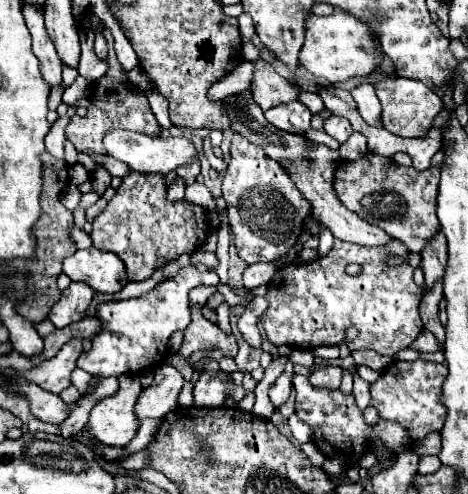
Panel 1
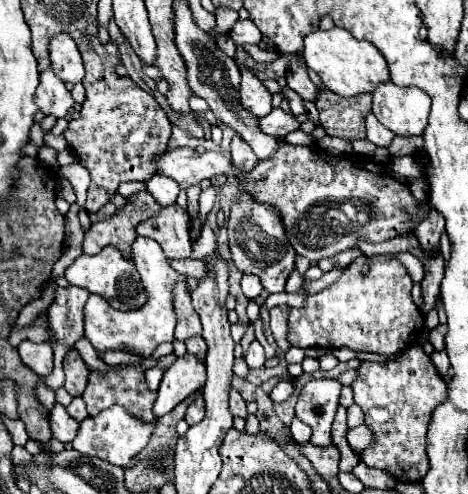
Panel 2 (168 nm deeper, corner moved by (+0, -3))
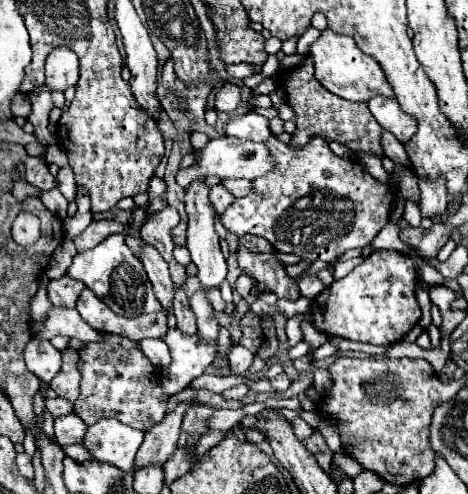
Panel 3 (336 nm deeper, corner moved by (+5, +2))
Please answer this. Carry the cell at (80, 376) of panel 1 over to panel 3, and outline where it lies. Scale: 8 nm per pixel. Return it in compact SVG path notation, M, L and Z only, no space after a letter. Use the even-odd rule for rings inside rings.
M107 334L101 342L79 350L81 394L75 402L75 414L89 426L101 418L117 418L137 430L149 430L159 424L167 412L167 400L157 384L157 372L137 342Z

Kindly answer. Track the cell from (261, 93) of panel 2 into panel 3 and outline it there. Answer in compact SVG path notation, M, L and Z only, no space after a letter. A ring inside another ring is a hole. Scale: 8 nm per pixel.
M225 82L217 92L215 108L221 112L233 112L237 106L241 106L241 86Z

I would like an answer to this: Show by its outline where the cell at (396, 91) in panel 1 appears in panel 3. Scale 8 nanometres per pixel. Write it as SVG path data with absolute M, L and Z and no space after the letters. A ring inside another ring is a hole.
M375 96L369 100L369 110L375 120L403 144L417 132L415 118L403 114L403 108L393 98Z

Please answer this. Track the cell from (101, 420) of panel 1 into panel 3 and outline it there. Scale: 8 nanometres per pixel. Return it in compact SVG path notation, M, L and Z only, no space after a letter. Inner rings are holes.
M99 420L87 428L83 446L99 462L109 462L125 472L133 470L133 458L143 442L143 432L115 420Z

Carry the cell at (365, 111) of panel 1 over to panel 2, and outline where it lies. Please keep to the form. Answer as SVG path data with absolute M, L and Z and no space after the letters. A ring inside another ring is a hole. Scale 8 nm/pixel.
M370 113L368 119L366 119L366 133L368 133L368 141L372 141L378 147L388 147L392 143L392 139L394 139L394 133L390 129L386 129L374 117L374 113Z

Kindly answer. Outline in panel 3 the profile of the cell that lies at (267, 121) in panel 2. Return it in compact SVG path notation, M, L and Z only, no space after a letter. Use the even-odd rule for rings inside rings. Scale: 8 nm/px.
M247 112L243 116L231 118L225 126L225 132L229 136L253 140L253 142L265 142L271 136L269 118L265 118L261 114L255 114L255 112Z

